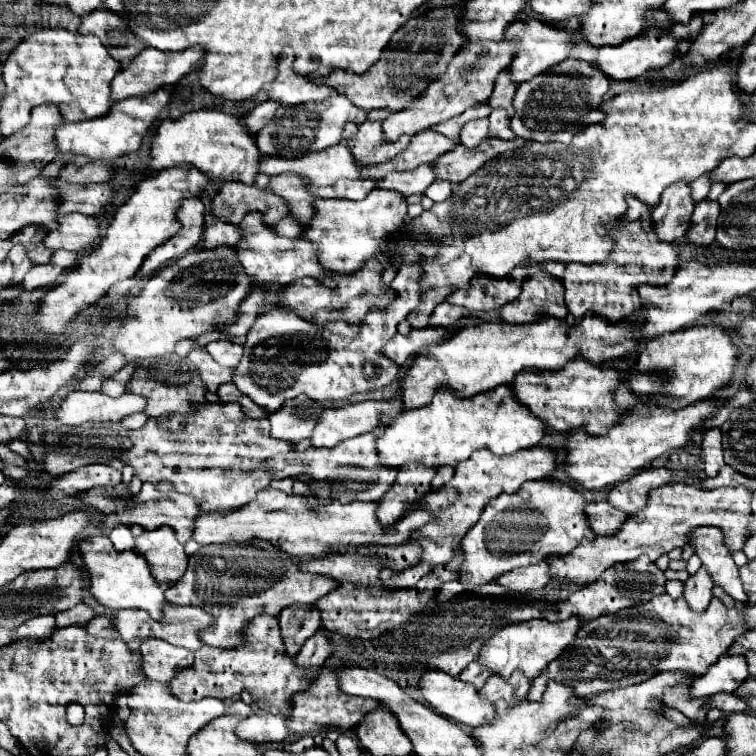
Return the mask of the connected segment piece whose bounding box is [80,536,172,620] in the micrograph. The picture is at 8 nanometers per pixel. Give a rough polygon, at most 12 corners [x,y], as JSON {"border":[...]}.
{"border":[[108,536],[80,540],[90,594],[110,610],[154,620],[166,590],[134,550]]}

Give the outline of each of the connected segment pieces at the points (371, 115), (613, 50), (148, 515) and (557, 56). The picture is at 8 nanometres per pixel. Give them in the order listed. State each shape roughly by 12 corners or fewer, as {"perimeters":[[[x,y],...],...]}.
{"perimeters":[[[388,110],[368,112],[348,148],[360,164],[380,164],[410,144],[410,134],[386,142]],[[642,32],[602,46],[594,64],[614,80],[664,68],[666,38]],[[144,482],[134,504],[120,502],[104,528],[172,526],[192,538],[200,506],[188,494],[160,494]],[[516,20],[512,80],[526,82],[570,56],[574,34],[542,20]]]}

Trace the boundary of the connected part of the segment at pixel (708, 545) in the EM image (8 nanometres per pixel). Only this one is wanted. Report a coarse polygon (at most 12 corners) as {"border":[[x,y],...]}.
{"border":[[716,526],[690,534],[702,566],[736,602],[746,604],[738,566]]}

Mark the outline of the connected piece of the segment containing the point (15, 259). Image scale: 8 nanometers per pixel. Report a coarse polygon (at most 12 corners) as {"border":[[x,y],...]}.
{"border":[[14,244],[8,258],[14,266],[26,266],[28,248]]}

